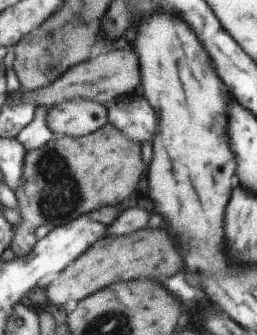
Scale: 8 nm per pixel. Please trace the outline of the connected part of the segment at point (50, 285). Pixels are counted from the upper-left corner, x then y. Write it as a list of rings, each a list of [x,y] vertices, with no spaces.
[[[143,229],[129,237],[106,237],[95,243],[87,253],[75,259],[67,269],[57,277],[51,278],[44,285],[50,303],[62,307],[69,301],[78,303],[93,296],[102,289],[119,281],[133,279],[157,279],[159,275],[171,277],[185,267],[181,253],[175,247],[175,241],[165,229]]]

